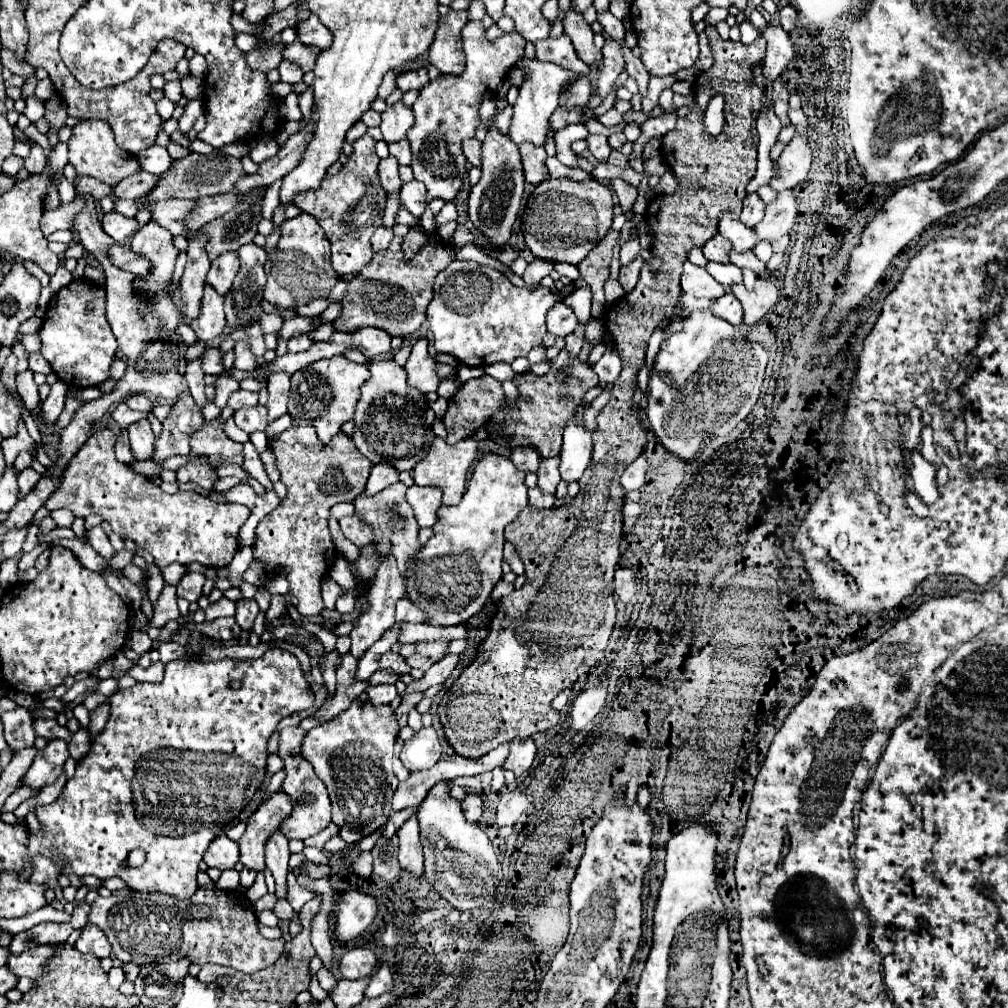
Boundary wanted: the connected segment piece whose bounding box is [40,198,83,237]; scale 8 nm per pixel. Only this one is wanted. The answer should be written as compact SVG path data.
M75 198L71 204L61 206L57 210L45 210L41 218L41 230L44 236L53 234L55 230L69 230L73 226L73 216L83 208L83 200Z

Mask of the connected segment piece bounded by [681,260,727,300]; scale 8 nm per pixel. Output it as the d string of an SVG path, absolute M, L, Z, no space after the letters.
M689 260L683 266L681 288L683 288L683 292L689 292L697 298L709 298L709 300L717 300L719 296L727 294L725 286L721 282L717 282L707 270L691 264Z

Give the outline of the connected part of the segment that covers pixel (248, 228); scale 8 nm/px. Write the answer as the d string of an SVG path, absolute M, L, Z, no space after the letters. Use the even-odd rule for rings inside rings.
M253 188L247 192L239 194L239 204L225 216L219 216L205 224L201 232L209 234L209 244L207 244L207 254L211 260L221 256L223 252L237 250L241 244L253 242L257 234L257 224L263 218L261 208L263 200L259 196L263 188Z

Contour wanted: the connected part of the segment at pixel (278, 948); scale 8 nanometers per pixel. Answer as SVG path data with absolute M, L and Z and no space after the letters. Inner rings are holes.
M217 886L199 888L189 900L141 892L97 898L89 912L89 924L95 924L105 932L113 954L121 964L133 962L137 966L189 958L193 964L203 966L207 962L213 962L235 968L245 974L253 974L277 962L285 946L285 940L263 938L263 934L259 932L259 922L253 904L245 898L243 892L219 890ZM133 914L137 914L135 938ZM141 914L147 914L149 918L139 918Z

